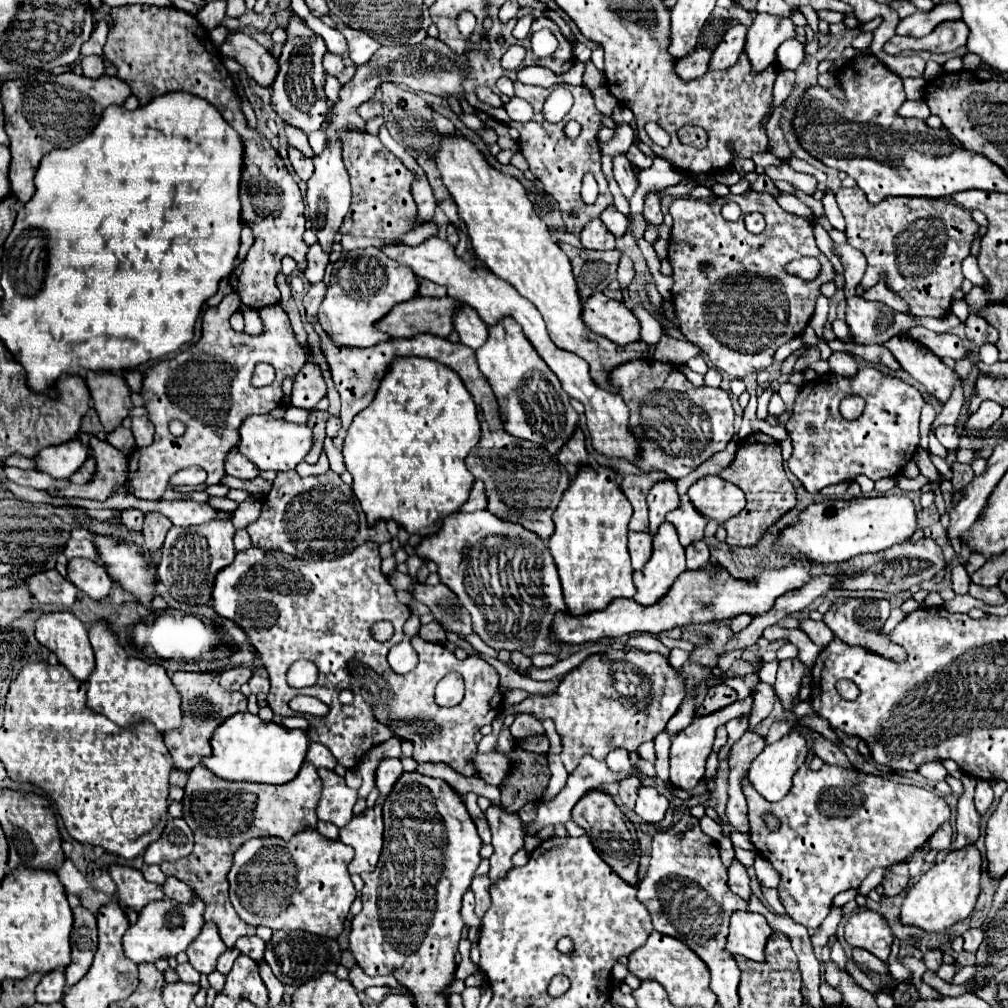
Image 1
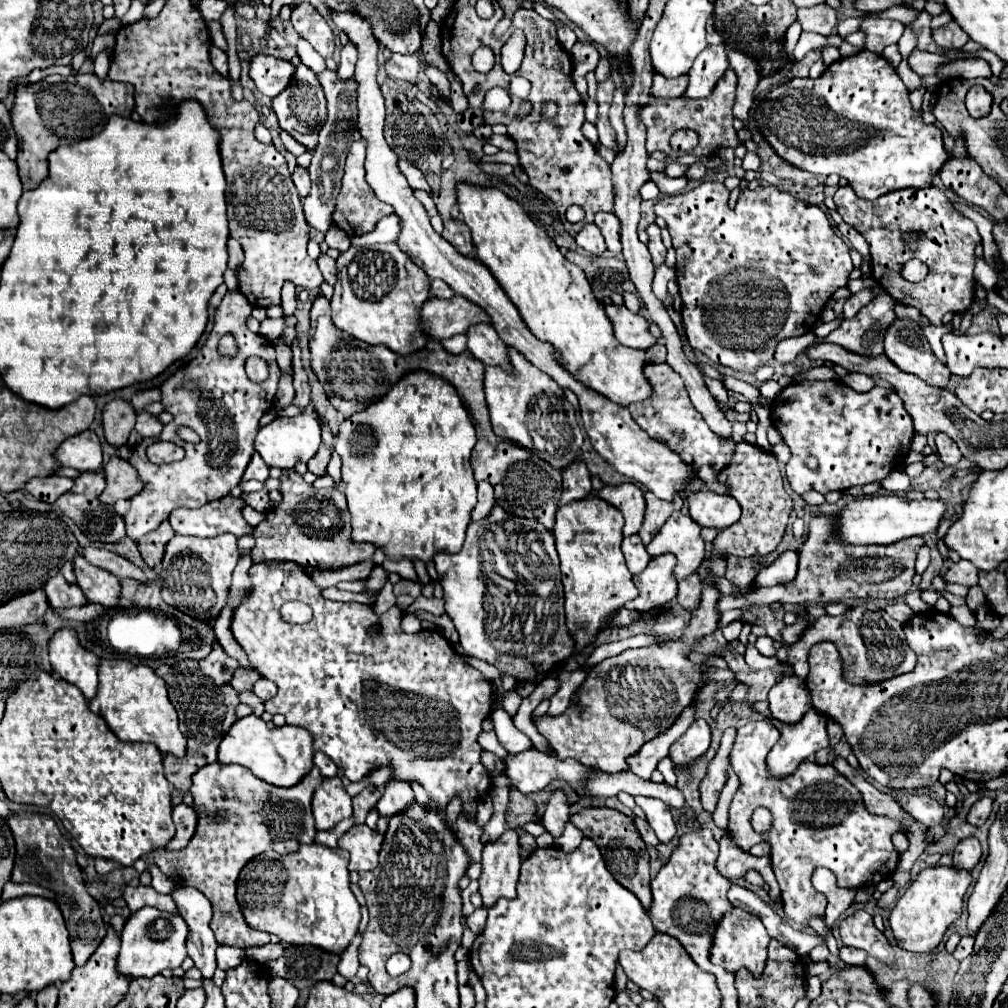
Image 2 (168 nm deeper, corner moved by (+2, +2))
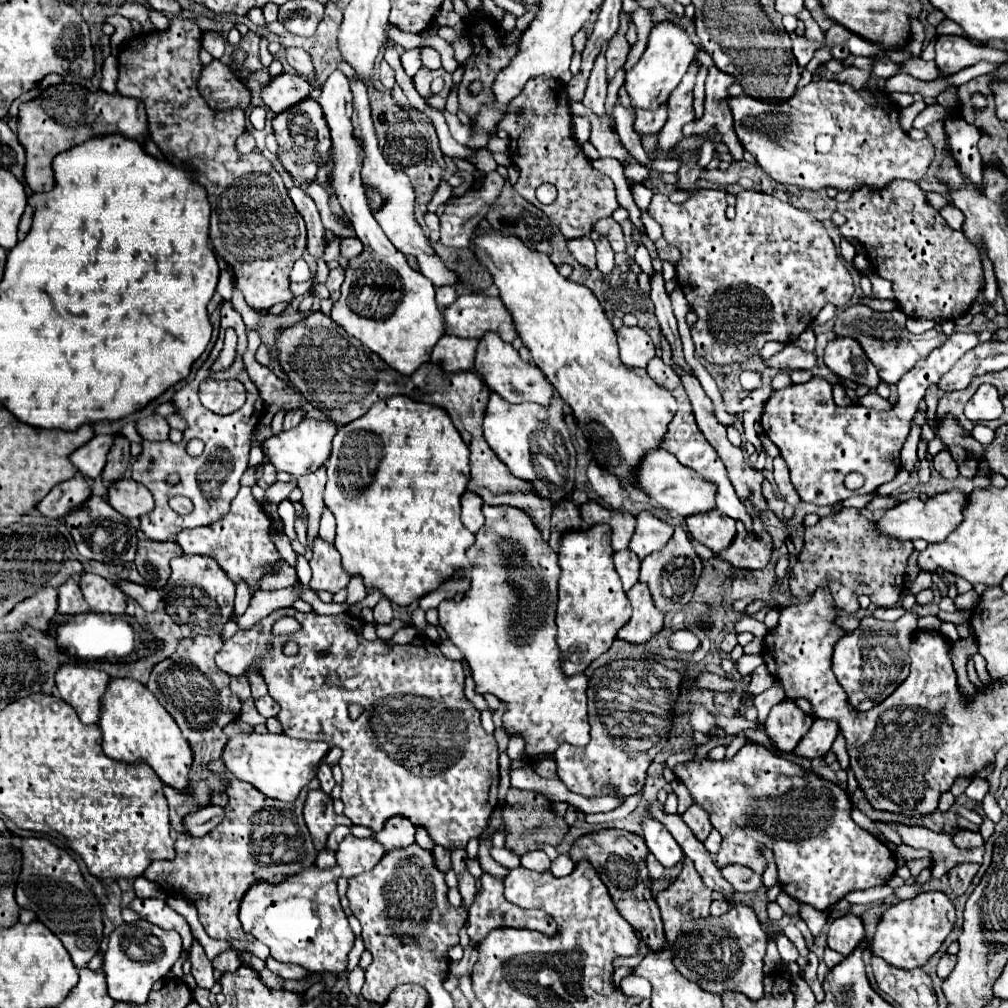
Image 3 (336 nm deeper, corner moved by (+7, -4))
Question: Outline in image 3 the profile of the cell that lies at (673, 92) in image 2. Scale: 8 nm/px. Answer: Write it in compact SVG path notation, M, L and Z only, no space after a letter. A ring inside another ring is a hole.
M661 105L655 111L637 109L635 131L639 135L655 135L655 133L659 133L661 125L665 125L665 121L667 121L667 105Z

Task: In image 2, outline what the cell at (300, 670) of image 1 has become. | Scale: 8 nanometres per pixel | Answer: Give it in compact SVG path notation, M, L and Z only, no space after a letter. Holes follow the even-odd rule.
M260 677L256 683L254 683L254 689L252 689L262 701L266 701L266 699L272 699L274 695L276 695L276 685L274 683L270 683L268 679L264 679L264 677Z

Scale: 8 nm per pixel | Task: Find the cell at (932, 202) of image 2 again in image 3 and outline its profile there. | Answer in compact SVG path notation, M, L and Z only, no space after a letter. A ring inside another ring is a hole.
M891 181L889 189L881 189L881 193L853 193L849 201L839 203L837 211L847 217L847 223L841 225L841 233L845 237L857 237L871 261L871 269L893 283L893 293L901 311L909 317L941 317L941 319L957 319L969 311L977 293L985 285L983 265L979 251L963 237L961 231L951 229L945 219L933 209L925 193L913 181Z

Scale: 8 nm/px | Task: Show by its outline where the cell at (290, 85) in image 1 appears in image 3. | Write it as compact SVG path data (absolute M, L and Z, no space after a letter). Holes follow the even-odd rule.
M305 99L299 105L295 105L293 109L287 109L285 113L275 115L273 131L275 131L277 145L279 145L277 157L279 157L281 165L285 167L285 171L293 177L295 185L307 185L307 183L315 181L321 161L325 161L325 157L329 157L329 151L331 151L329 127L327 127L327 121L325 121L317 101Z

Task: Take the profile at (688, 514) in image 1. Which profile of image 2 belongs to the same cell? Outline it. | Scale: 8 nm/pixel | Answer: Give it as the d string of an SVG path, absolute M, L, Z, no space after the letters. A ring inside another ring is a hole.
M676 511L664 523L664 527L654 535L652 543L646 545L650 555L674 553L678 563L674 567L676 579L692 575L704 561L704 541L700 537L700 525L690 519L684 511Z

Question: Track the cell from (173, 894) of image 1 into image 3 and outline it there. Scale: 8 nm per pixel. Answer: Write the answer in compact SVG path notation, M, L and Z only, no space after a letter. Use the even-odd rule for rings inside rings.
M195 941L191 951L189 951L189 961L193 965L193 971L191 975L195 977L195 983L197 987L203 987L203 989L211 989L213 983L215 983L215 977L213 977L213 965L211 961L205 957L201 945Z

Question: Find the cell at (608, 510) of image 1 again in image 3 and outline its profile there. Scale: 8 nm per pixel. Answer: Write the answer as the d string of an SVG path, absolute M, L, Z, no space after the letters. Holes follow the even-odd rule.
M609 525L565 533L565 537L561 537L559 567L559 603L555 617L557 645L561 649L565 675L575 675L585 671L591 661L611 647L617 631L631 617L631 605L613 565Z

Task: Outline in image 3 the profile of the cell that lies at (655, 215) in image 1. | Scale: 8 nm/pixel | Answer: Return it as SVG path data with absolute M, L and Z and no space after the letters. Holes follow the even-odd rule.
M655 273L651 277L651 301L655 305L655 315L657 315L657 321L661 325L661 331L665 333L665 339L673 347L673 361L677 361L677 365L681 365L683 369L689 369L689 373L693 373L693 369L687 365L687 361L683 357L683 347L681 347L681 339L677 333L677 321L675 321L675 315L671 309L669 295L665 293L661 273Z

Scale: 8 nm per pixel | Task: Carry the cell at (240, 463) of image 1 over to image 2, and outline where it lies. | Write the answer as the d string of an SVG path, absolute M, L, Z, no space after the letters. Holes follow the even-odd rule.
M258 453L252 455L252 459L250 459L250 463L248 463L242 479L244 479L244 481L248 481L248 479L266 481L266 479L268 479L268 465L262 461L262 457L260 457Z

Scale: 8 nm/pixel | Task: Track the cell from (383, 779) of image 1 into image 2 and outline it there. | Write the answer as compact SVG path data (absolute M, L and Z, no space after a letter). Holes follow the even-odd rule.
M394 779L386 783L384 793L380 801L376 803L376 809L380 815L390 817L394 813L404 811L412 801L414 801L414 793L412 793L410 783L398 783L398 779Z

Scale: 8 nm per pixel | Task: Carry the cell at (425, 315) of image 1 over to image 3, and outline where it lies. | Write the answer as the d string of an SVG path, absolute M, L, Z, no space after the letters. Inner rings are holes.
M483 293L461 295L443 313L449 335L481 339L483 333L495 331L507 343L513 343L517 337L513 317L509 317L509 311L499 297L487 297Z

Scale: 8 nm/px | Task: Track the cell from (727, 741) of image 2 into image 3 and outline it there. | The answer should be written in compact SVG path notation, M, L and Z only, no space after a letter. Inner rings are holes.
M691 805L691 807L683 813L683 819L685 819L687 827L693 831L695 837L699 837L701 841L705 841L705 839L709 837L709 833L711 833L713 827L711 827L711 823L709 823L707 813L705 813L701 807Z

